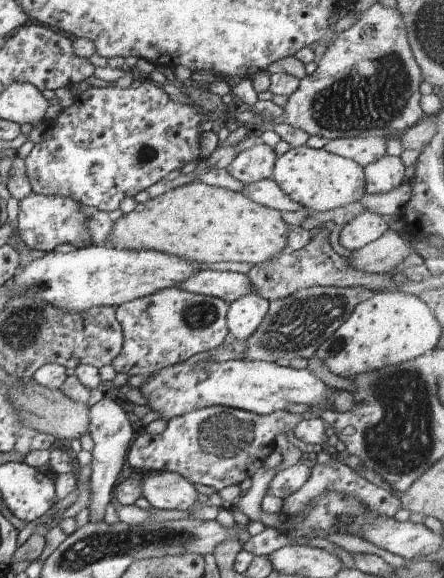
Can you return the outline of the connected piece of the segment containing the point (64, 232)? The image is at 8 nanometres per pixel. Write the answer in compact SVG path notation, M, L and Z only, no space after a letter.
M29 193L19 203L19 217L17 217L18 235L31 250L53 252L57 245L73 244L77 248L85 248L91 243L91 233L87 229L87 213L79 201L71 197L51 197Z

